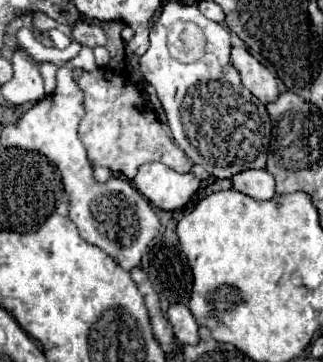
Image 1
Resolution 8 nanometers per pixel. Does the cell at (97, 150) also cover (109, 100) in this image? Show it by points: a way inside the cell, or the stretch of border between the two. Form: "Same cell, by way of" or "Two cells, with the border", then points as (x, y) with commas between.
Same cell, by way of (110, 125)

